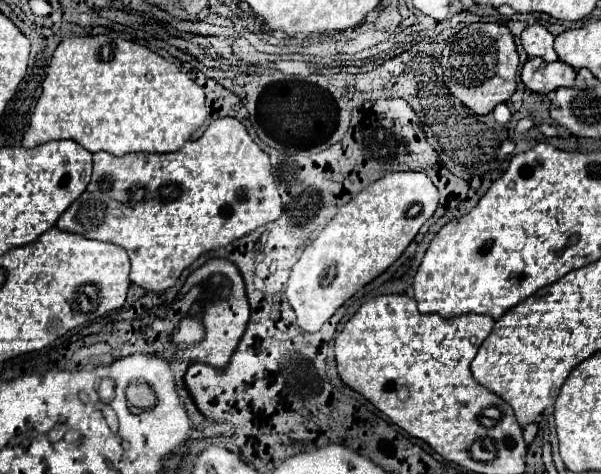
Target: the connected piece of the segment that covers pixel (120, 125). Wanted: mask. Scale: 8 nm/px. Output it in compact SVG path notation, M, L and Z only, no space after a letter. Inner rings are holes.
M106 35L68 37L52 55L42 95L30 117L22 145L30 149L54 139L72 139L90 153L174 153L184 147L204 119L202 87L174 63L124 39ZM102 45L112 47L110 61L100 57Z

